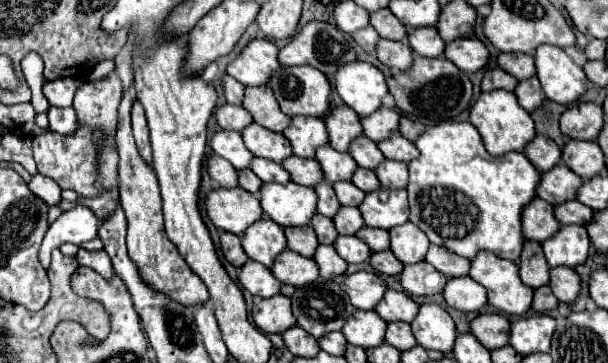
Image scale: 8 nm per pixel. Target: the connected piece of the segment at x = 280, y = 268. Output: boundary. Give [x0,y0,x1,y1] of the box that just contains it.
[271,249,319,287]

